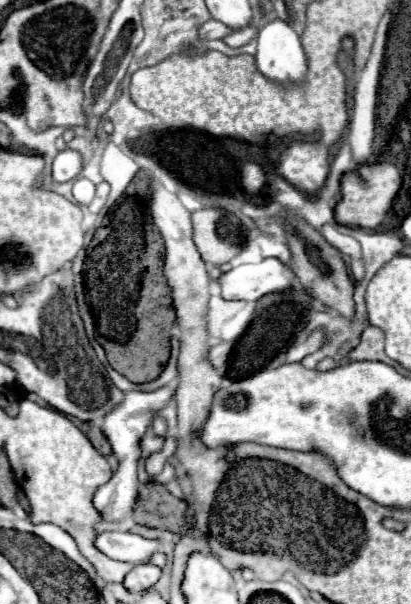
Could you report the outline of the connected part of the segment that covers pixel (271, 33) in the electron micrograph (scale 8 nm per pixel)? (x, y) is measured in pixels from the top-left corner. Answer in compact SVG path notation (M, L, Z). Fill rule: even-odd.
M272 20L258 30L256 64L266 78L280 84L306 80L306 56L288 22Z

